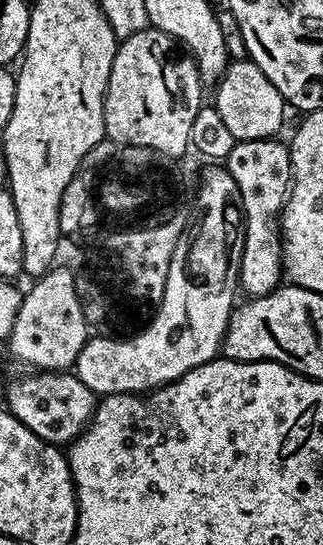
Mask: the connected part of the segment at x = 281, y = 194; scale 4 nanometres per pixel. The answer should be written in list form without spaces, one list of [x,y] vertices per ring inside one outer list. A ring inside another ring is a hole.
[[[266,137],[253,141],[237,141],[236,146],[230,151],[226,168],[236,184],[238,204],[242,210],[242,248],[238,253],[238,285],[241,290],[244,288],[248,292],[249,298],[261,297],[271,293],[282,281],[282,238],[278,218],[284,208],[284,202],[288,199],[292,183],[288,145],[280,142],[280,139]]]

